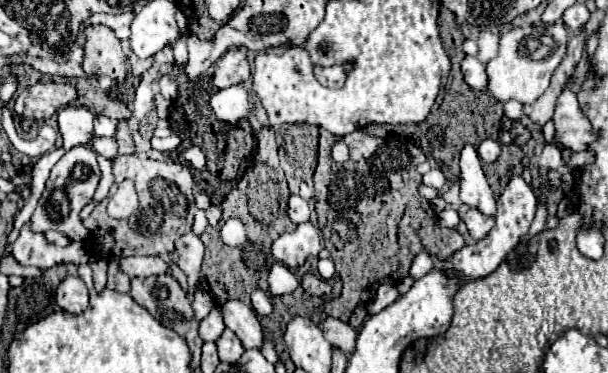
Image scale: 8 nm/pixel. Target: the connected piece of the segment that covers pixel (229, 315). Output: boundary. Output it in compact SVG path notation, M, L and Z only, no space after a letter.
M227 300L221 306L221 310L223 310L225 326L231 328L239 336L239 340L243 342L245 348L251 348L251 346L261 348L263 330L257 320L257 314L251 306L247 306L241 300Z

